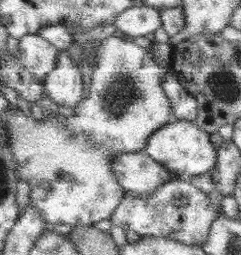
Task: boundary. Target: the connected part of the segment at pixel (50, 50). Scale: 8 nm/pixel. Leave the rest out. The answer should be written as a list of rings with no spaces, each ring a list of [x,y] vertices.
[[[29,34],[19,40],[19,57],[22,66],[43,81],[58,64],[60,51],[49,40]]]

